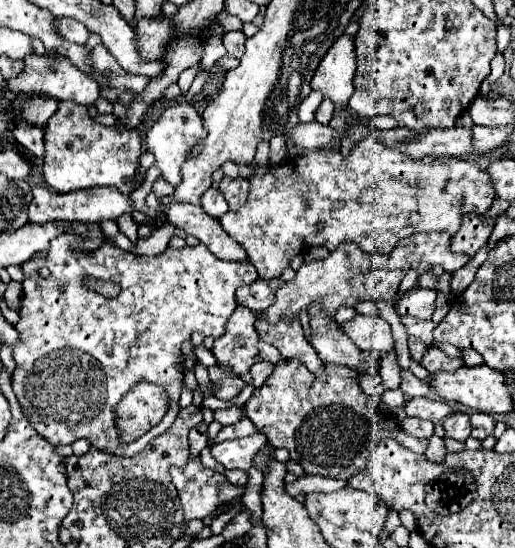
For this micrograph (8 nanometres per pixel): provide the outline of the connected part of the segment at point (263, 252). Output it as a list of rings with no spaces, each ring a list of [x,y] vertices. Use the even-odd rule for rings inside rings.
[[[372,136],[362,138],[348,158],[340,152],[312,152],[308,156],[298,156],[296,168],[292,164],[252,168],[256,170],[256,176],[250,180],[248,202],[238,212],[226,212],[220,218],[220,224],[240,246],[244,246],[260,278],[278,278],[304,246],[326,246],[328,250],[334,250],[340,242],[352,240],[366,252],[388,254],[402,238],[414,232],[436,230],[456,234],[464,214],[486,214],[496,198],[490,178],[474,164],[458,158],[412,160],[394,148],[384,148]]]

